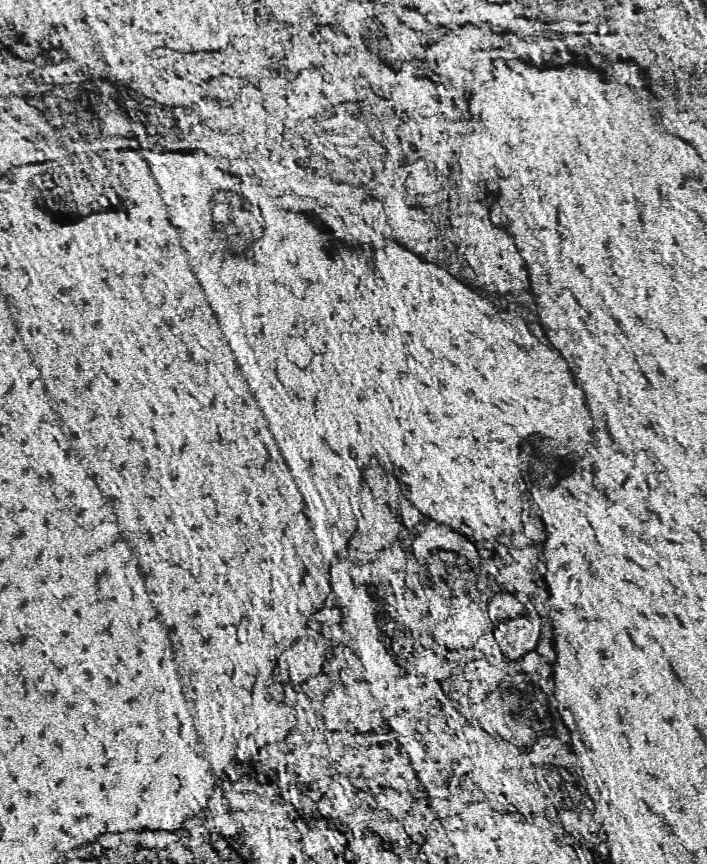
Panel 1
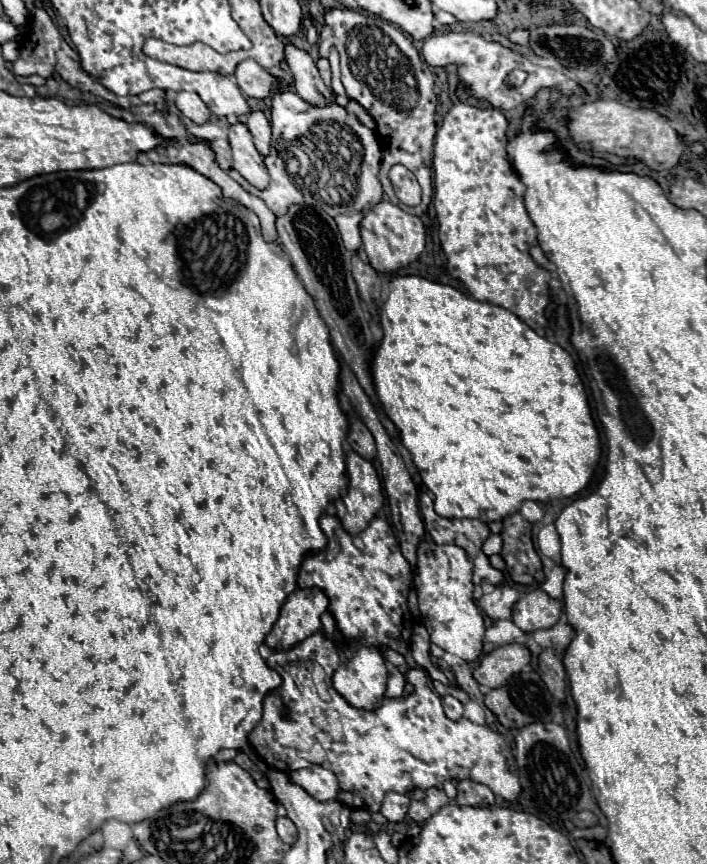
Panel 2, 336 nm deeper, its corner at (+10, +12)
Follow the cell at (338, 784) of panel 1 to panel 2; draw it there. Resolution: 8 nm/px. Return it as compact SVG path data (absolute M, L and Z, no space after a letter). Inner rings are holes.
M323 766L295 770L295 772L291 772L291 780L295 784L299 784L301 788L305 788L319 802L335 800L339 794L339 782L337 782L335 774Z

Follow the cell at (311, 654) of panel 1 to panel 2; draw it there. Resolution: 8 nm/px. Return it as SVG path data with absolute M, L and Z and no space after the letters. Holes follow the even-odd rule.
M317 588L295 590L281 606L279 620L267 634L265 644L275 652L291 650L297 642L309 638L309 634L317 634L317 630L321 630L321 614L327 606L329 602L325 594Z

